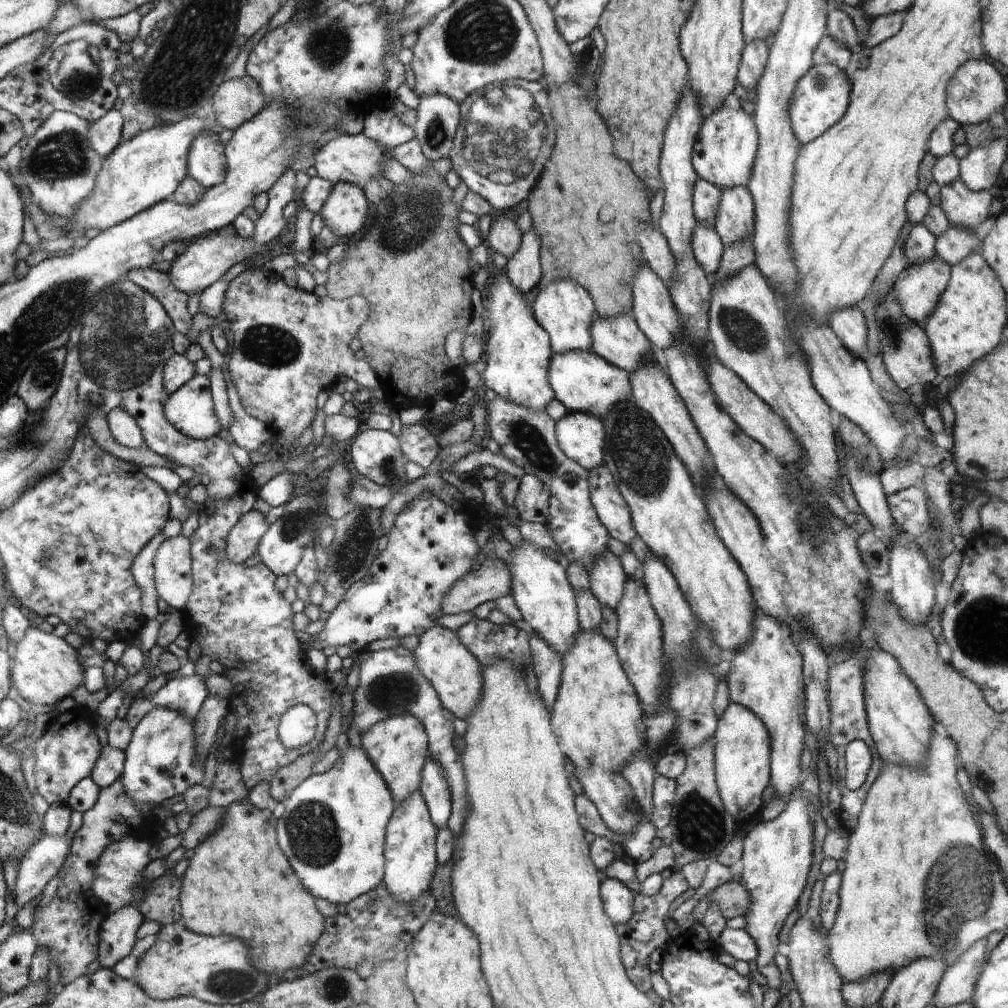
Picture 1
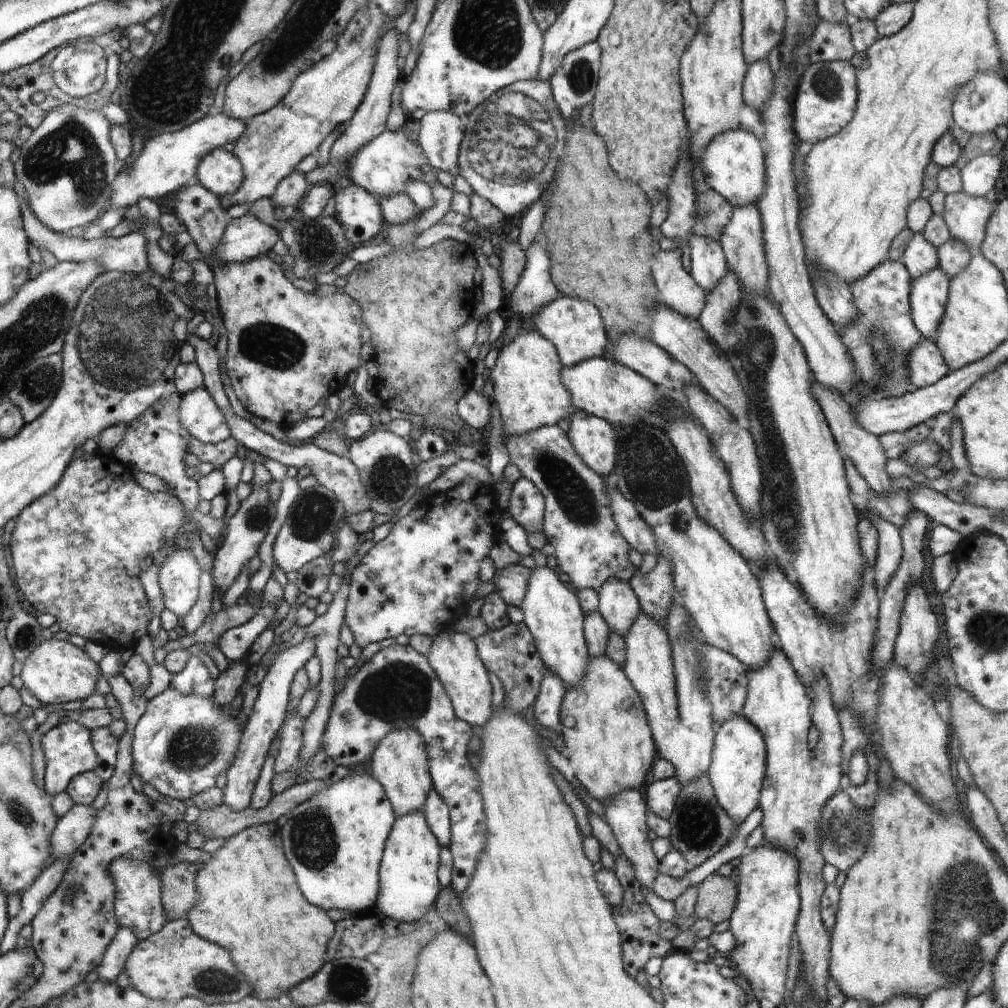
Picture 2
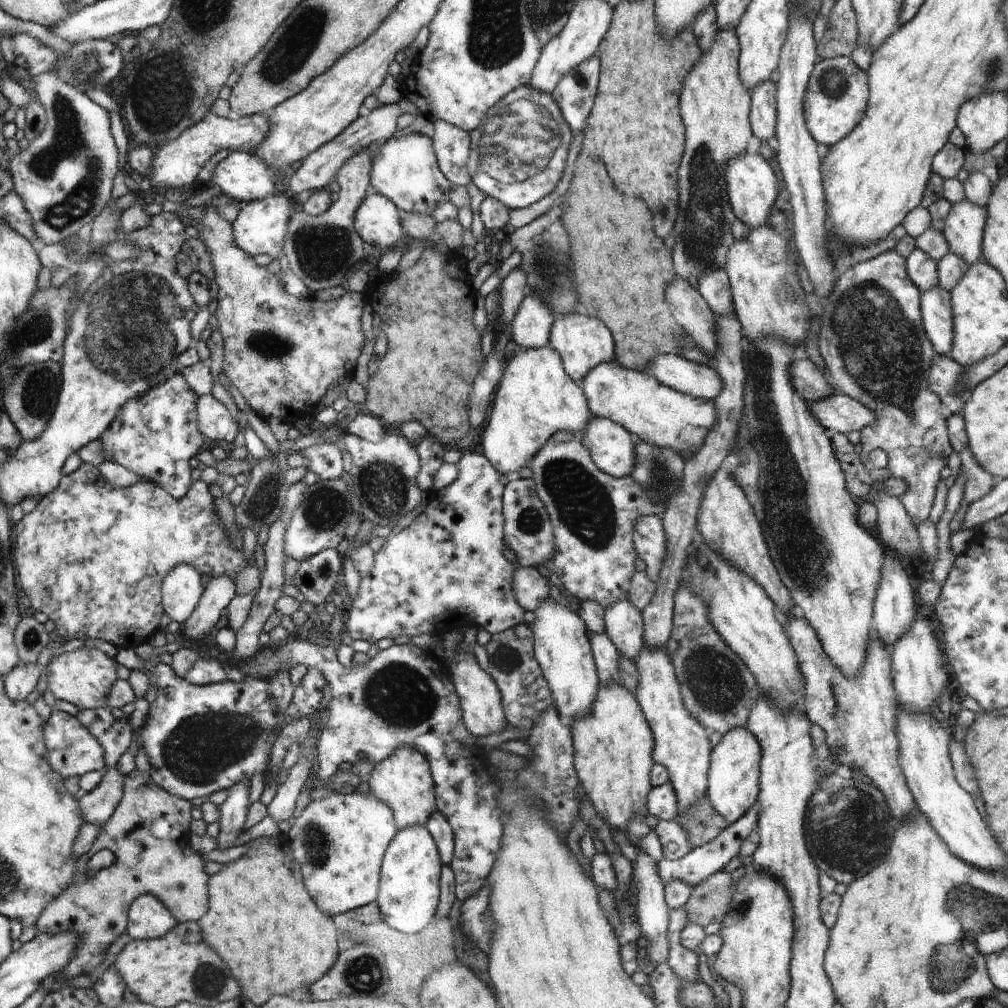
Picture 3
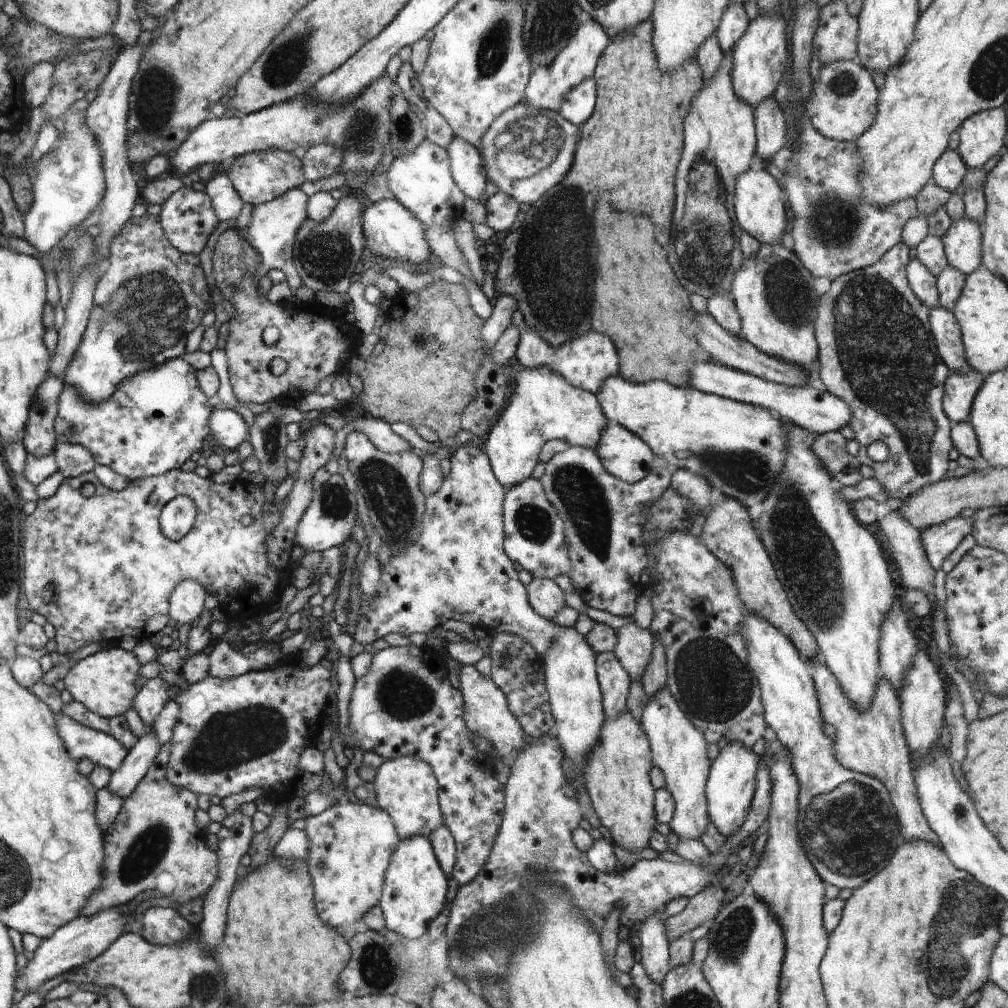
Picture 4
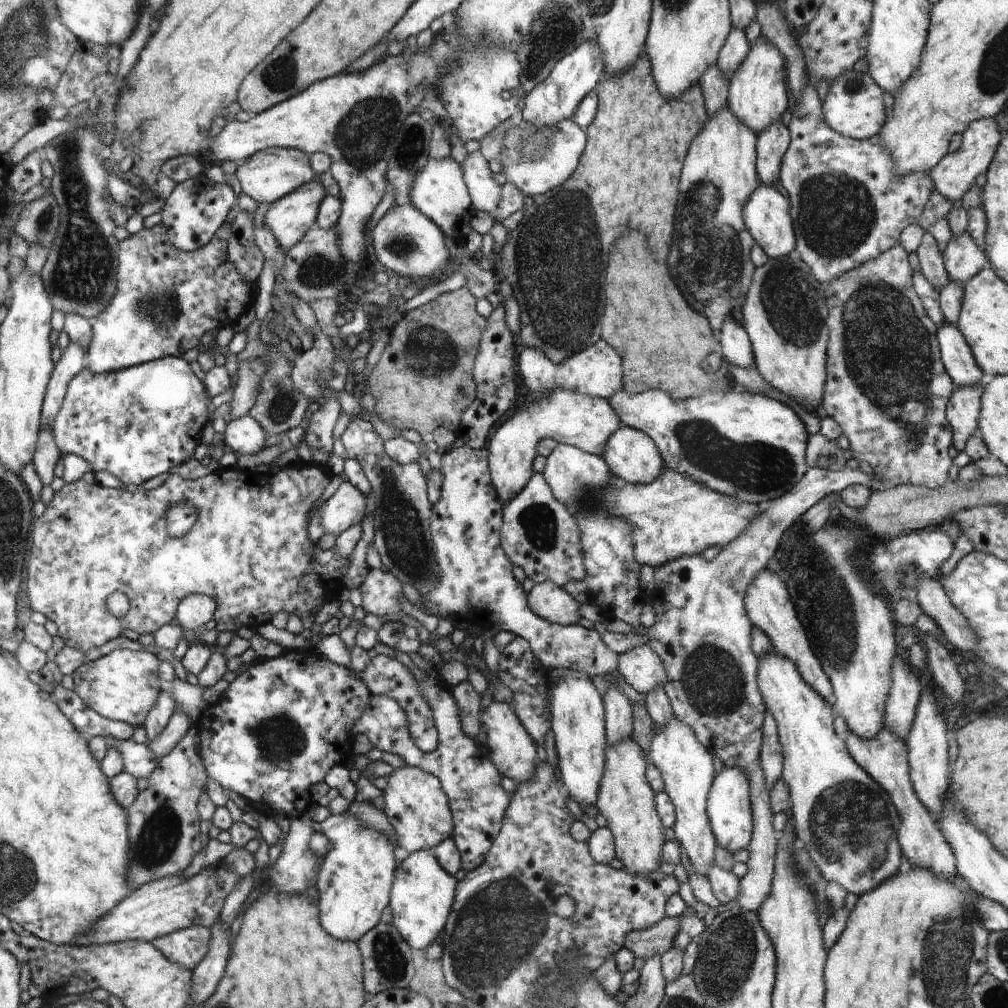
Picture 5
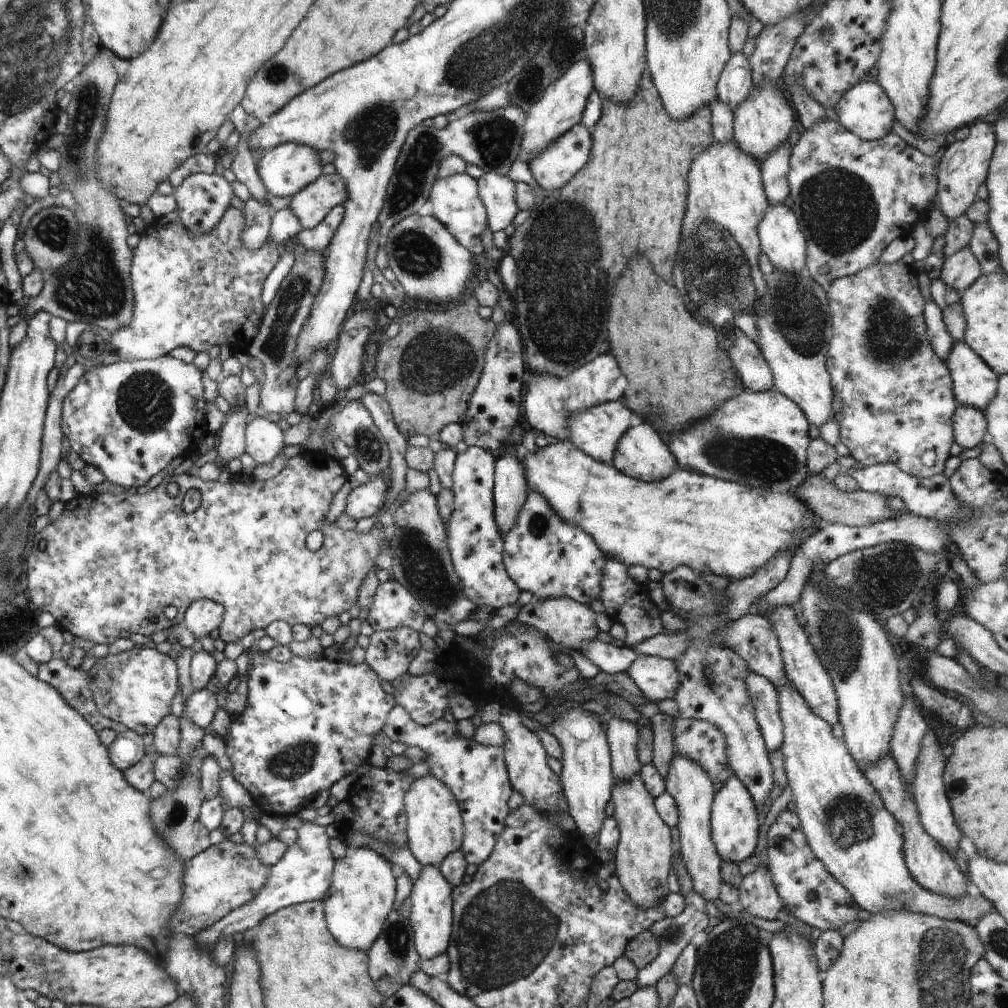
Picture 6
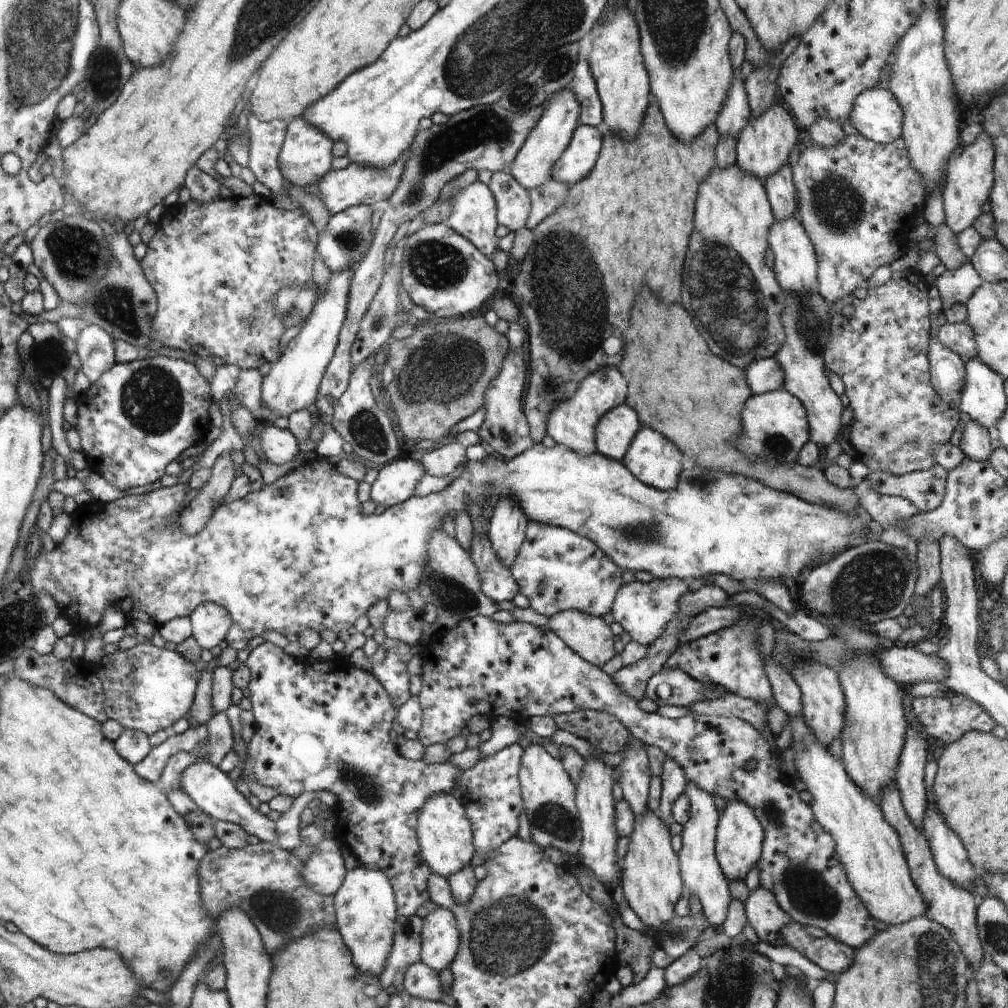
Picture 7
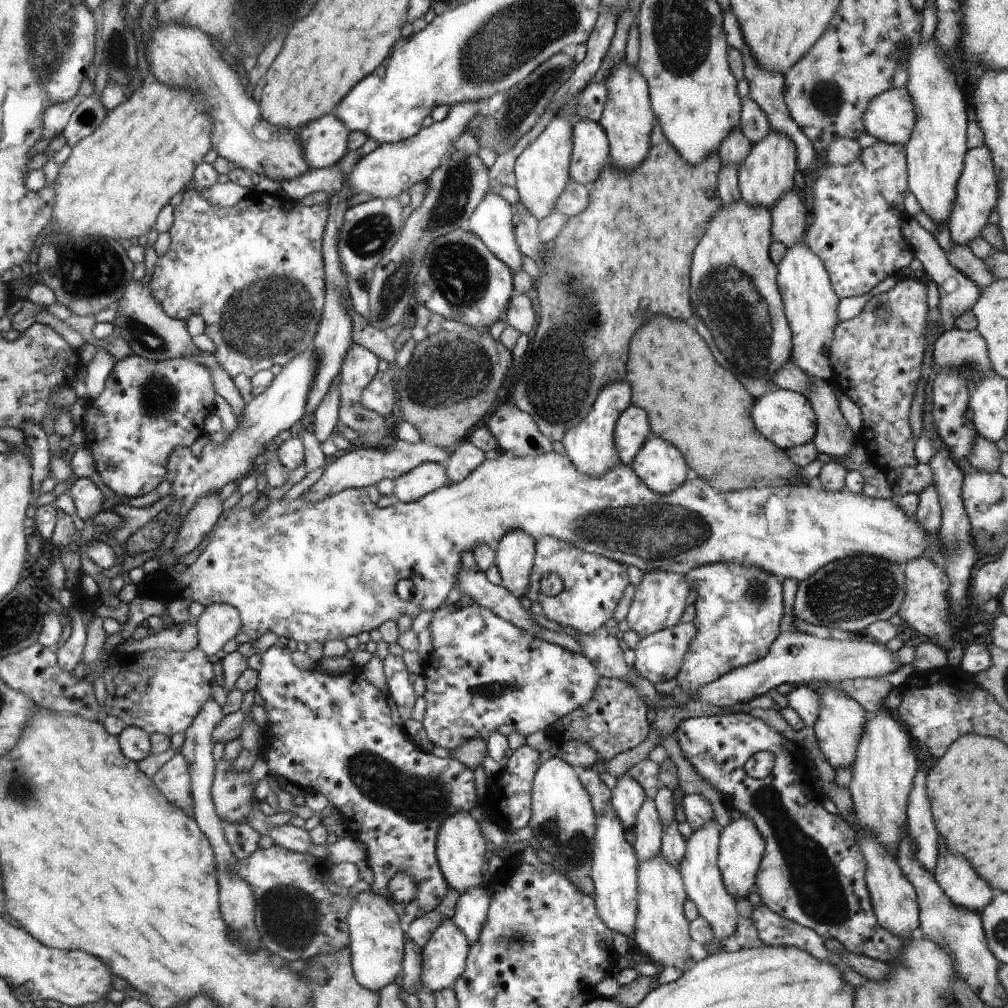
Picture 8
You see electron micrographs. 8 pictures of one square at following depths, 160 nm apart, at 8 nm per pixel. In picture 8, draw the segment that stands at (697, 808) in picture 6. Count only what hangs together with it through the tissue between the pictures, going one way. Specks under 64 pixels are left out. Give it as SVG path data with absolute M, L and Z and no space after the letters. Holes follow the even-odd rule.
M712 820L700 830L693 831L686 840L686 852L680 863L682 880L685 880L688 900L696 905L699 916L702 916L710 924L715 938L723 941L737 932L740 913L737 911L736 900L725 887L720 864L718 864L718 830L719 824Z

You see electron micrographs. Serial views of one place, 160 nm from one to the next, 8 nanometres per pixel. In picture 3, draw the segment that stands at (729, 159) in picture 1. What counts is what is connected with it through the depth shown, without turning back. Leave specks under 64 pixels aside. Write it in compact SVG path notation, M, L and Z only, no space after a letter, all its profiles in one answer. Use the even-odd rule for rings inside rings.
M755 148L752 152L737 156L729 161L723 183L729 190L728 197L737 220L741 220L754 229L764 227L768 222L768 214L772 212L772 206L778 198L778 188L776 188L774 170L770 168L768 162L764 162L764 158L758 154Z

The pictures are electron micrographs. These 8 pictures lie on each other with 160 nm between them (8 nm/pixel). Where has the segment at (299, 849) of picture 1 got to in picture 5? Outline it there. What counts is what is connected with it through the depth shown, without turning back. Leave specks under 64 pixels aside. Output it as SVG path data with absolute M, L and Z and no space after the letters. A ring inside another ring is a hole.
M350 813L330 815L320 823L320 832L333 846L321 857L315 886L319 890L321 924L330 936L341 941L354 941L365 936L380 923L380 914L390 904L390 890L395 882L397 862L391 841L374 829L363 827Z

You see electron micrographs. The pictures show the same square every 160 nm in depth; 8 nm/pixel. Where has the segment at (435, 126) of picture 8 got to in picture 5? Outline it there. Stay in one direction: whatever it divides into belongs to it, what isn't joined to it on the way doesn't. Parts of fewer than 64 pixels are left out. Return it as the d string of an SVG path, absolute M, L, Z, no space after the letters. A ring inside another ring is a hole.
M312 179L309 183L270 205L264 220L274 231L279 246L284 252L300 243L311 228L316 226L319 208L322 202L326 200L327 194L323 183Z

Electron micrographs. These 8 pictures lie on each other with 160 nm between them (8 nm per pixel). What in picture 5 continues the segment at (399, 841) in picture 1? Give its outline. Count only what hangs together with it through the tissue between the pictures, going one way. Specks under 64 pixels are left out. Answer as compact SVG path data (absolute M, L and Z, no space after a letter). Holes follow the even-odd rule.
M422 850L407 857L397 866L395 882L390 890L392 924L401 932L412 950L425 951L435 946L456 900L458 880L447 873L431 850Z

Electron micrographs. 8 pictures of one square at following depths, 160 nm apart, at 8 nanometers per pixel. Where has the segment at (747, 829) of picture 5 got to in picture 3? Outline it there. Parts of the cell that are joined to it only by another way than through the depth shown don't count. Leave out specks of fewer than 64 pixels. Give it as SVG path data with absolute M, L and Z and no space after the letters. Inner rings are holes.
M736 727L723 735L713 750L709 770L709 801L712 808L726 819L727 824L741 819L758 798L758 766L761 748L757 737L748 728Z

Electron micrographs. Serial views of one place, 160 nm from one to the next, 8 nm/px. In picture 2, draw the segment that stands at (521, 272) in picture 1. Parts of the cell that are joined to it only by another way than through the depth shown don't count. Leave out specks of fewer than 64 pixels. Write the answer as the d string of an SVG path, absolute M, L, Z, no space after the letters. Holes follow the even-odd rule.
M534 241L526 251L526 258L524 272L511 292L512 312L523 318L524 326L553 341L564 367L574 367L585 360L607 356L611 342L605 331L604 318L596 306L574 297L558 298L559 290L550 274L551 260L546 247Z

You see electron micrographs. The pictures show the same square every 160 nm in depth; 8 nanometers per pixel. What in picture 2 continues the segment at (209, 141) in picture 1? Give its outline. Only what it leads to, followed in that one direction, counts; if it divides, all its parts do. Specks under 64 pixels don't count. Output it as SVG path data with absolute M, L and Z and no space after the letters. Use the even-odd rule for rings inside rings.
M224 147L206 155L199 165L198 183L220 197L233 195L241 188L245 172L241 160Z

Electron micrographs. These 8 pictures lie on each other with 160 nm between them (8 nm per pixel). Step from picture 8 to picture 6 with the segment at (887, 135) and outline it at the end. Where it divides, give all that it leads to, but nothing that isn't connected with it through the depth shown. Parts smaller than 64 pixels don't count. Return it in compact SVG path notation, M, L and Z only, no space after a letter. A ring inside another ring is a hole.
M862 81L846 91L835 106L838 115L838 123L856 136L867 141L875 141L884 138L892 131L895 120L895 108L884 92L884 89L876 82Z

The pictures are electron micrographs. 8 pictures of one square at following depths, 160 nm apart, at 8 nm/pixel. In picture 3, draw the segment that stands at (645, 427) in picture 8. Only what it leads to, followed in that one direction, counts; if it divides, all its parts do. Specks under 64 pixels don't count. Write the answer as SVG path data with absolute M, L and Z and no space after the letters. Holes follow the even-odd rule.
M550 346L523 349L522 352L516 353L505 366L495 394L492 412L489 413L490 421L482 434L482 450L498 472L507 479L512 473L519 474L519 471L526 466L530 468L535 456L538 456L538 452L542 450L552 434L558 430L568 430L577 437L587 430L591 419L594 418L584 389L565 371L564 361Z

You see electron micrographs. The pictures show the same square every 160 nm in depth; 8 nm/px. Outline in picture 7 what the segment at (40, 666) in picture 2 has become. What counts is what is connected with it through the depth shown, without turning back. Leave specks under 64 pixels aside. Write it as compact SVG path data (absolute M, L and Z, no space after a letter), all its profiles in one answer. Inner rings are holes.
M145 639L131 649L103 656L96 671L105 694L103 709L107 718L118 721L124 729L142 731L148 736L170 729L176 720L192 710L202 665L186 659L178 651L156 648Z

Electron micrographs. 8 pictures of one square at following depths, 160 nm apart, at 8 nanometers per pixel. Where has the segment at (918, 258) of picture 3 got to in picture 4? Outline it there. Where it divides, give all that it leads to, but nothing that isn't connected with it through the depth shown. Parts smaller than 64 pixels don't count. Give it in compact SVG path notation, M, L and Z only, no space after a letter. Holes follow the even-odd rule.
M918 258L910 259L906 270L913 293L930 309L940 306L937 277Z

